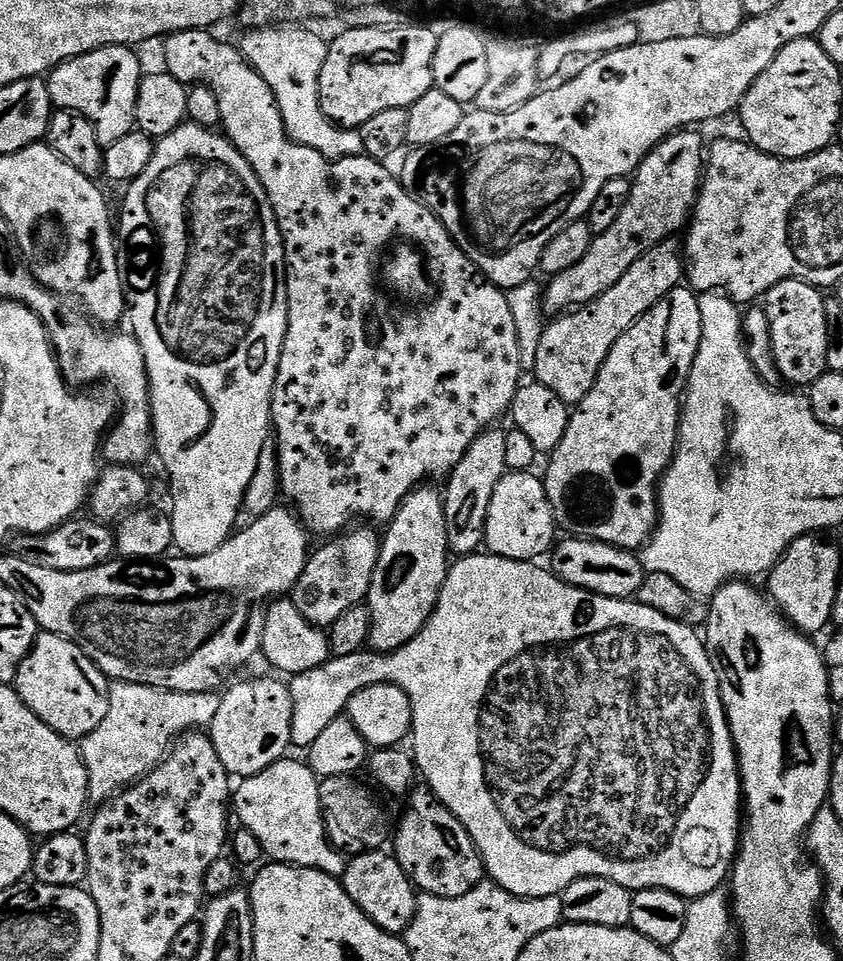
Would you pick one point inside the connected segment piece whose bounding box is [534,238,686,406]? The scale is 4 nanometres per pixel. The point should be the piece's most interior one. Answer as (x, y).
(571, 353)

